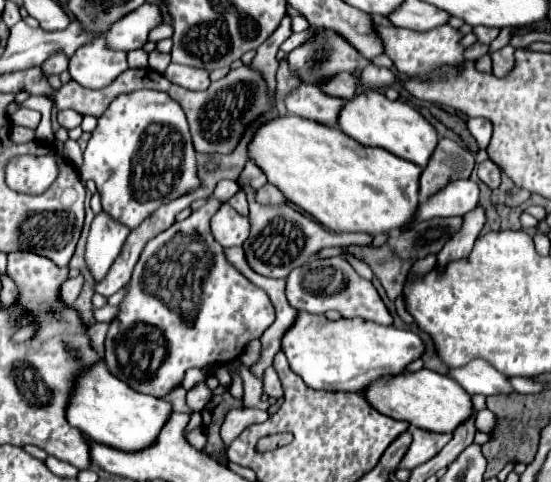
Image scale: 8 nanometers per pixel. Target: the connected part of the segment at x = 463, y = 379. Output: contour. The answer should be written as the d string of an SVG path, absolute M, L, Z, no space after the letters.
M476 359L470 365L458 367L450 371L450 377L456 379L456 383L462 385L470 395L510 395L514 393L514 387L510 385L510 377L498 373L494 367L486 365L486 361Z

